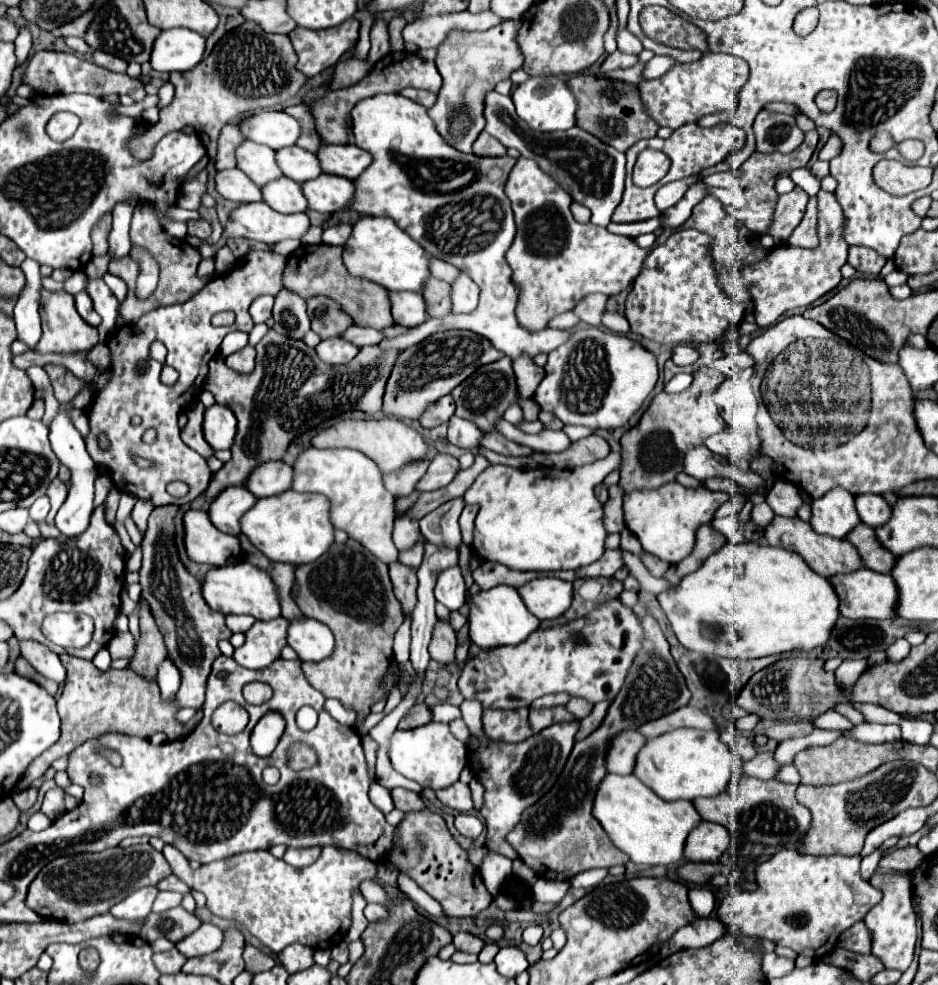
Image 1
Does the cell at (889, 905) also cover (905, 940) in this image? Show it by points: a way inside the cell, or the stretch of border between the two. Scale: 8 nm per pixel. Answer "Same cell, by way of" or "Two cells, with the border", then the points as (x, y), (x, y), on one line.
Same cell, by way of (893, 923)

